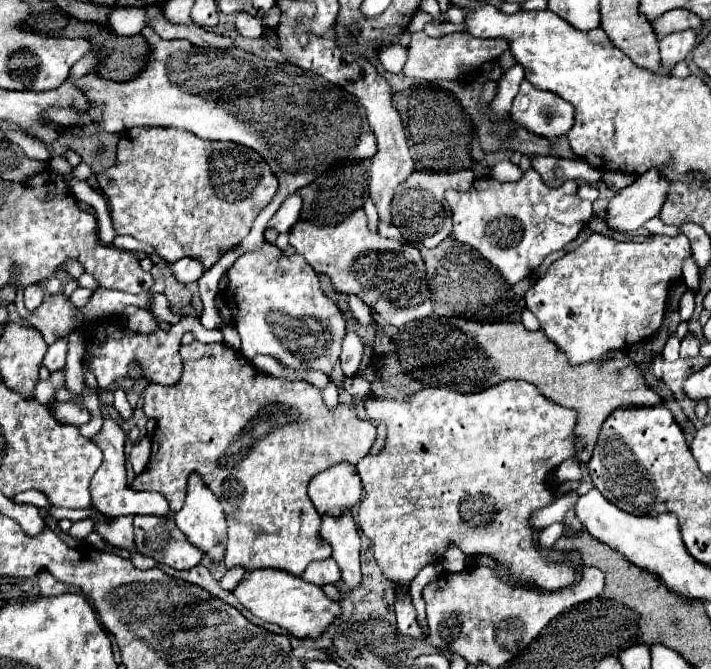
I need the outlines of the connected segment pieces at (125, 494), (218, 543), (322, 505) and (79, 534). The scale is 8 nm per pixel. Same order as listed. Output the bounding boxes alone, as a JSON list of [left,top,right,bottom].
[[90,417,170,517],[174,473,226,561],[308,463,362,513],[68,519,92,539]]

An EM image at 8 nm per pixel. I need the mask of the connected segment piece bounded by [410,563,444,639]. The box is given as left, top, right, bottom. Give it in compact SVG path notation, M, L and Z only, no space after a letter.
M434 563L434 565L426 565L418 575L416 579L410 583L410 595L412 595L412 605L416 609L416 621L418 625L422 625L422 631L424 631L424 639L428 637L428 625L426 625L426 613L424 613L424 599L422 599L422 589L426 585L430 585L432 581L436 581L444 571L440 567L442 563Z

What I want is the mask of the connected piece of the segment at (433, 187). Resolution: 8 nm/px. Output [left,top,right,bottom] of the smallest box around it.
[392,169,474,247]

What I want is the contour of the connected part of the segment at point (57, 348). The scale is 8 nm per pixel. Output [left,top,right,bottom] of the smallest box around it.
[44,337,66,371]

